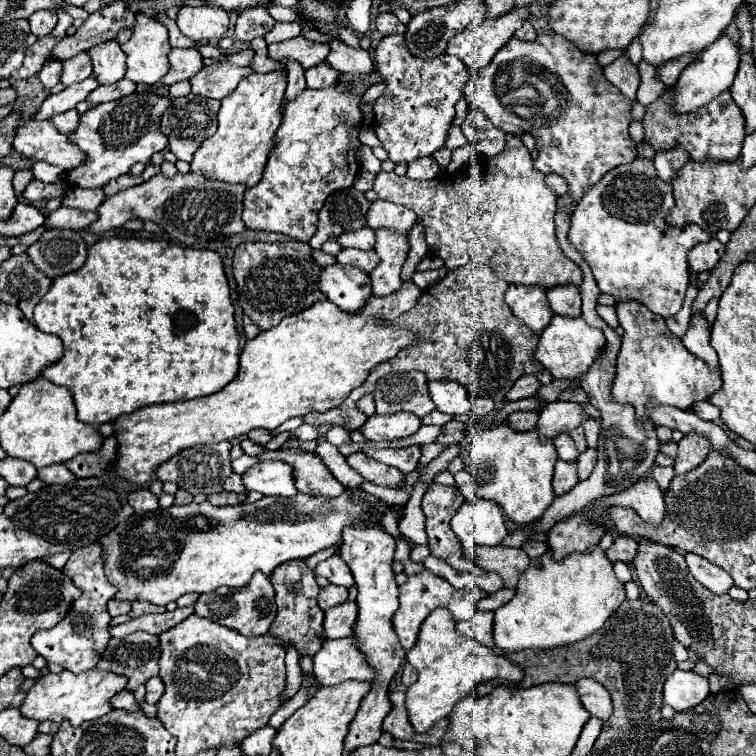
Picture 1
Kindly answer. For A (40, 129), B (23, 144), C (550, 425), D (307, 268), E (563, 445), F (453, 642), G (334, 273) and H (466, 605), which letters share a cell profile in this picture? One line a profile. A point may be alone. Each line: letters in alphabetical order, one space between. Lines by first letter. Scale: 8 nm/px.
A B
C
D
E
F
G
H

